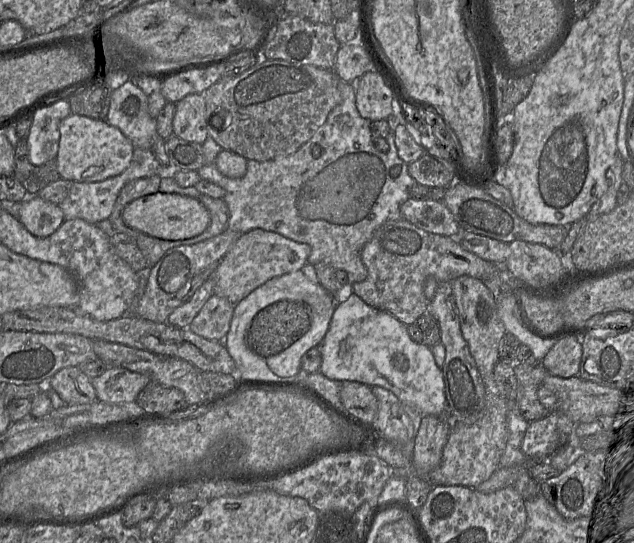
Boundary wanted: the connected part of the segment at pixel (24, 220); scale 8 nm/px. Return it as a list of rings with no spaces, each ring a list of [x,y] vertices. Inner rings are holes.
[[[29,195],[16,204],[16,217],[36,237],[48,237],[65,221],[59,205],[48,202],[38,195]]]

